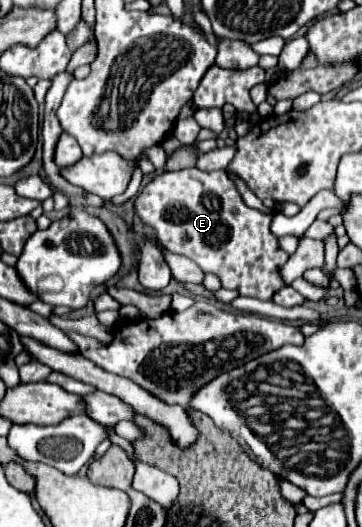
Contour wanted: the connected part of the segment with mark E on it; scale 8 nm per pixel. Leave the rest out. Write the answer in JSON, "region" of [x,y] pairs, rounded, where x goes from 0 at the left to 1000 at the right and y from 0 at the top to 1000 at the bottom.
{"region":[[[508,319],[425,334],[381,372],[376,398],[392,421],[425,433],[459,474],[536,493],[575,520],[597,520],[613,546],[746,569],[785,543],[773,505],[785,505],[796,482],[746,440],[751,410],[680,391],[619,323],[558,326],[547,319]]]}

